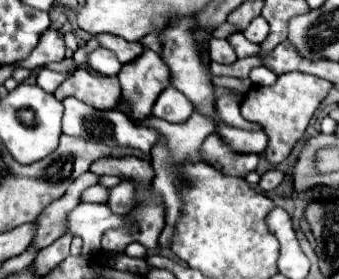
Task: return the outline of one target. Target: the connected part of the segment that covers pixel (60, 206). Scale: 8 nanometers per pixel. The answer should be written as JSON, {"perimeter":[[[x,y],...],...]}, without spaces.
{"perimeter":[[[85,172],[83,176],[79,176],[71,186],[69,190],[65,192],[65,196],[61,196],[59,200],[51,202],[43,212],[41,216],[37,216],[37,232],[33,236],[33,244],[29,244],[29,248],[37,248],[43,250],[45,246],[53,244],[59,236],[63,236],[63,230],[65,230],[65,218],[67,214],[79,204],[79,198],[81,198],[81,192],[93,184],[97,184],[99,176],[93,174],[93,172]]]}

